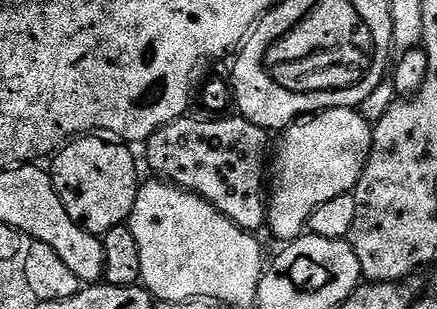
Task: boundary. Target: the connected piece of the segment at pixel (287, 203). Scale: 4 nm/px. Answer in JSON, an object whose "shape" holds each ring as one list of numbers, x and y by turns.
{"shape":[[337,108,296,121,278,135,279,143,273,146,275,171,269,174,266,229,280,244,302,235,318,206,354,191,371,151,372,129,358,109]]}

